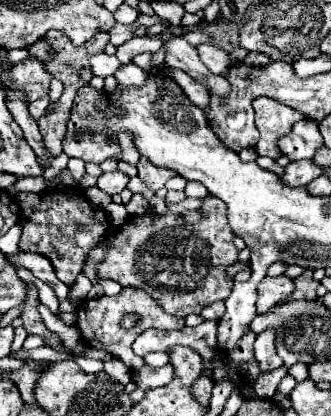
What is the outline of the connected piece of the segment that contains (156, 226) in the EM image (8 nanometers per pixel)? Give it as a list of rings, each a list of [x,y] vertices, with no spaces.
[[[207,196],[201,210],[205,218],[197,224],[185,224],[179,214],[167,212],[147,212],[143,216],[131,216],[119,230],[115,240],[111,242],[103,262],[97,268],[97,276],[117,280],[123,286],[135,286],[147,290],[169,314],[189,316],[201,314],[201,310],[217,300],[225,300],[233,290],[233,278],[229,278],[227,268],[239,260],[239,250],[233,246],[233,230],[227,220],[227,204],[215,196]]]

